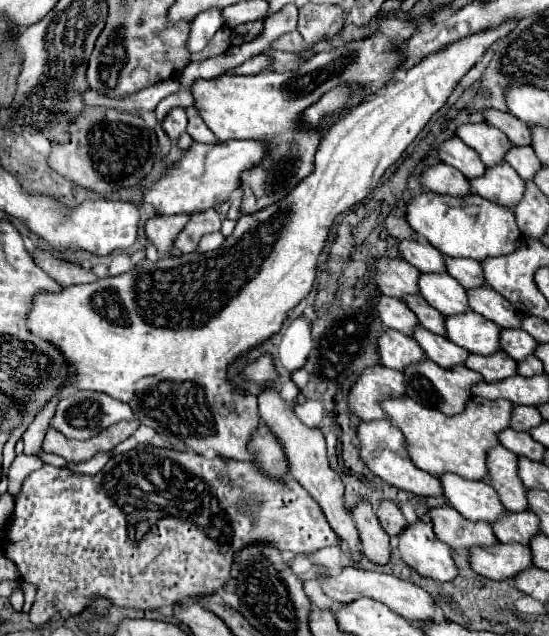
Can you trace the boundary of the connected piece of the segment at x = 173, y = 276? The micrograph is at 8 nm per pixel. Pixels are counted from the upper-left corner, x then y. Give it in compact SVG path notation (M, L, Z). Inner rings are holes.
M511 18L501 26L451 42L443 50L429 54L427 60L415 64L403 74L403 78L387 84L387 88L371 96L371 100L367 98L359 108L347 112L321 140L313 174L303 178L283 200L279 200L279 204L271 204L271 208L263 208L263 212L251 216L243 214L237 220L233 234L227 236L217 250L177 254L159 258L157 262L141 260L139 266L125 274L107 276L91 284L69 286L59 294L43 292L35 296L29 328L37 336L55 342L55 346L67 356L67 364L75 368L71 392L105 392L129 404L145 426L159 434L179 438L197 454L213 450L217 456L249 462L251 454L247 452L247 444L261 422L257 398L229 382L229 364L281 330L287 312L311 292L319 254L335 216L363 202L371 190L379 186L385 170L401 158L405 148L415 140L431 116L445 106L457 82L475 62L481 60L493 42L509 34L515 26L517 20ZM167 384L175 384L177 388L171 390Z

